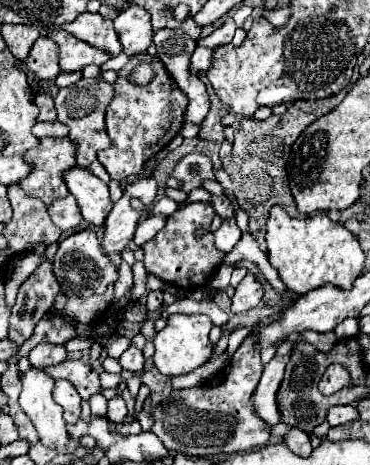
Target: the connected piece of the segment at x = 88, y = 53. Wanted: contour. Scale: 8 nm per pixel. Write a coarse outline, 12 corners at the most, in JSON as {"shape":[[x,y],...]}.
{"shape":[[62,29],[44,33],[56,41],[62,71],[102,65],[108,53]]}

